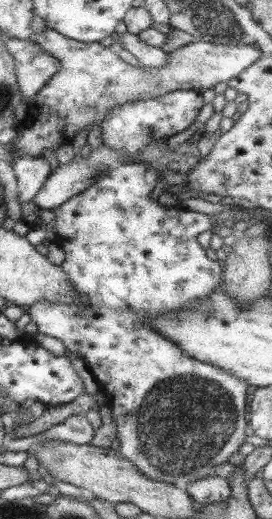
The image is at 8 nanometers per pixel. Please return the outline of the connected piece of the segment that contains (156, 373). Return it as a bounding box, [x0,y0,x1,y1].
[26,162,248,491]

